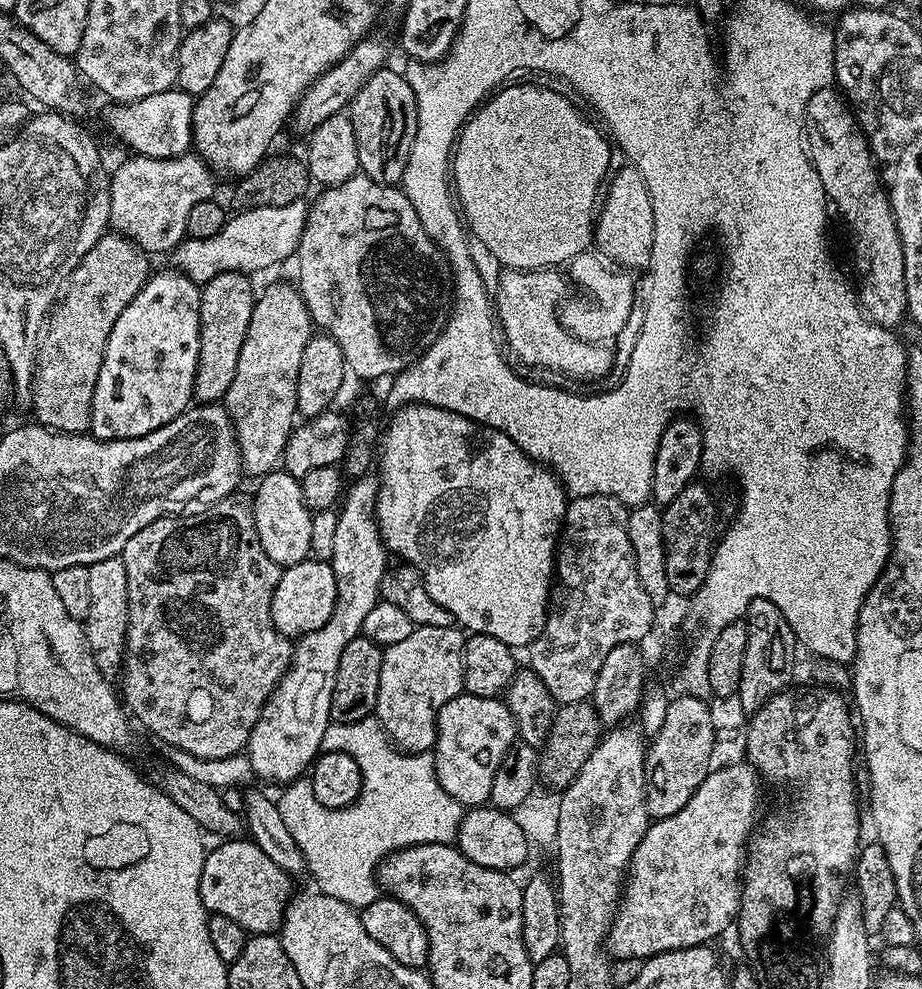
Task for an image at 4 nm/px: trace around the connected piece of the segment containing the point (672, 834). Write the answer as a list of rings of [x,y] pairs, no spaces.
[[[747,762],[728,764],[725,768],[713,767],[702,782],[702,786],[698,786],[698,790],[694,790],[693,796],[686,802],[684,807],[678,810],[677,813],[670,814],[669,817],[653,819],[649,823],[646,834],[642,838],[642,842],[638,842],[638,846],[632,855],[632,862],[628,866],[626,887],[622,893],[618,911],[613,916],[611,924],[608,925],[606,951],[609,957],[616,960],[625,960],[626,958],[644,960],[649,956],[657,956],[663,952],[673,952],[679,948],[699,948],[712,942],[712,939],[719,932],[724,932],[727,928],[731,929],[733,927],[736,913],[740,911],[740,889],[742,887],[742,869],[746,859],[746,849],[754,832],[752,819],[755,818],[756,811],[760,808],[760,784],[762,785],[760,773]]]

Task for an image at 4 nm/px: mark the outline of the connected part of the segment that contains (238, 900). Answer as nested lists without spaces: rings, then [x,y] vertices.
[[[228,838],[221,848],[216,848],[205,855],[200,866],[200,901],[209,913],[234,918],[249,934],[272,934],[279,929],[284,920],[284,909],[287,908],[293,895],[293,877],[282,871],[250,838]]]

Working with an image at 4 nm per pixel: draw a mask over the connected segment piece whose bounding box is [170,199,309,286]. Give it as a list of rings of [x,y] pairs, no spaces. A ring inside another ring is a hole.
[[[303,199],[286,206],[262,206],[258,209],[237,211],[214,238],[193,240],[185,238],[171,253],[175,271],[182,272],[195,284],[206,285],[210,278],[223,272],[264,272],[283,260],[291,261],[306,226],[309,205]]]

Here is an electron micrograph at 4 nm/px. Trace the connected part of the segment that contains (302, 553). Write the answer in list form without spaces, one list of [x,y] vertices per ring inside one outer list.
[[[273,470],[259,477],[257,484],[260,485],[256,488],[256,497],[250,500],[250,507],[258,538],[262,542],[262,550],[266,550],[266,554],[270,554],[270,558],[281,569],[309,559],[312,554],[310,522],[313,511],[302,498],[299,479],[283,470]]]

